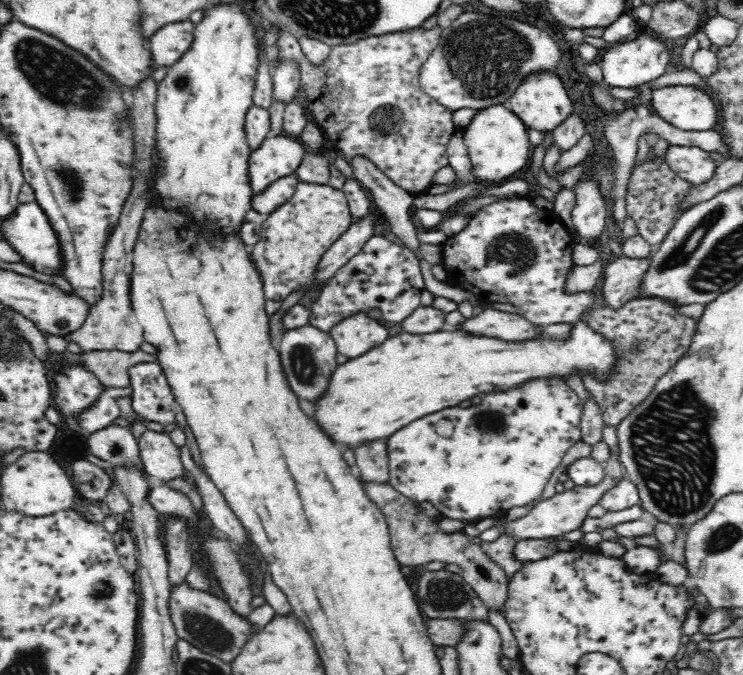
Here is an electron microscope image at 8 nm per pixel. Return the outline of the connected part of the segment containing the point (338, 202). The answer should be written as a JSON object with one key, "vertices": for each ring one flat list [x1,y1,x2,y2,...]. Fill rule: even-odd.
{"vertices":[[299,181,292,198,288,200,288,204,280,206,276,212,268,215,267,220,263,222,262,240,250,248,250,250,254,250,254,252,250,252,250,255,254,256,254,262,258,264,258,270,262,272,266,298,274,300,274,302,283,302,294,292,305,293,311,289,321,287,322,282,314,284,318,264,320,264,322,256,328,252,329,248,332,248,332,244,349,229,352,223,350,205,344,191,337,190,330,185]]}

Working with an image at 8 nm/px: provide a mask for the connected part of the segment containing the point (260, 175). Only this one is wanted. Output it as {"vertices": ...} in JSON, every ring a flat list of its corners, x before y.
{"vertices":[[284,133,266,137,262,146,250,154,248,173,254,193,262,192,270,184,294,174,308,150,299,136]]}

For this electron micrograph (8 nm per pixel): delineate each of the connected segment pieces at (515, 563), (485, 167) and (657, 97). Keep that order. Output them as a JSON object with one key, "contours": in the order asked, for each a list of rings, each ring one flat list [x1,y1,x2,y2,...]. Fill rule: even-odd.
{"contours":[[[502,534,494,542,478,541,484,552,505,572,508,583,512,580,512,576,516,576,522,568,524,568,524,561,516,558,514,555,514,548,521,538,513,536,512,534]],[[503,104,481,108,474,113,470,124,465,126,463,137,479,183,500,184,531,162,533,146,528,129,524,121]],[[668,85,654,90,654,109,662,119,688,132,718,130,720,106,698,87]]]}

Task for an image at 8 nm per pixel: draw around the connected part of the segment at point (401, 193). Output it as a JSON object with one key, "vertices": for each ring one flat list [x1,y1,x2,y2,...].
{"vertices":[[364,155,353,156,350,163,353,175,356,176,356,179,369,191,369,194,374,198,374,202,376,202,378,208,380,208,379,210,381,214,383,214,388,221,388,224,390,224,390,231,398,236,402,245,415,253,415,257,419,261,424,260,424,254,420,249,423,243,418,237,418,231,416,231,416,227,414,227,414,222,410,219,413,211,412,203,414,194,397,186,390,180,390,178,388,178,388,176,386,176,386,174,384,174,384,172,380,171,380,168,378,168,370,158]]}

